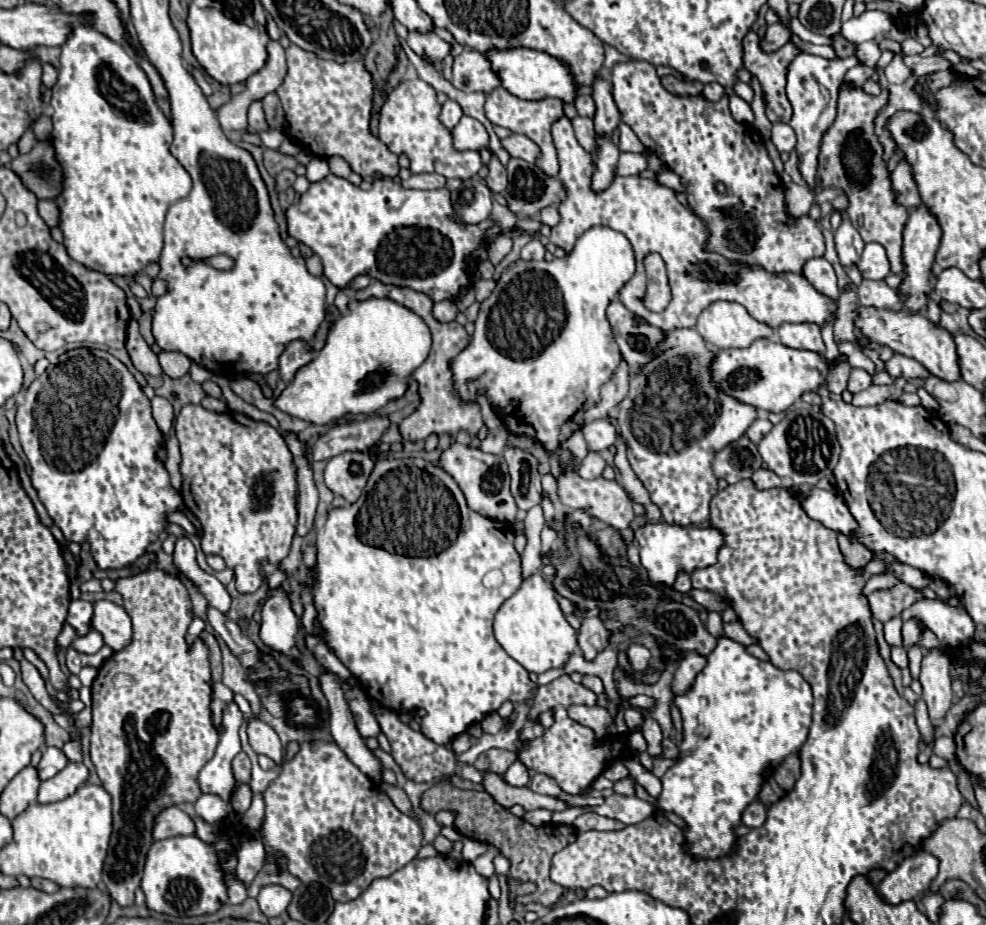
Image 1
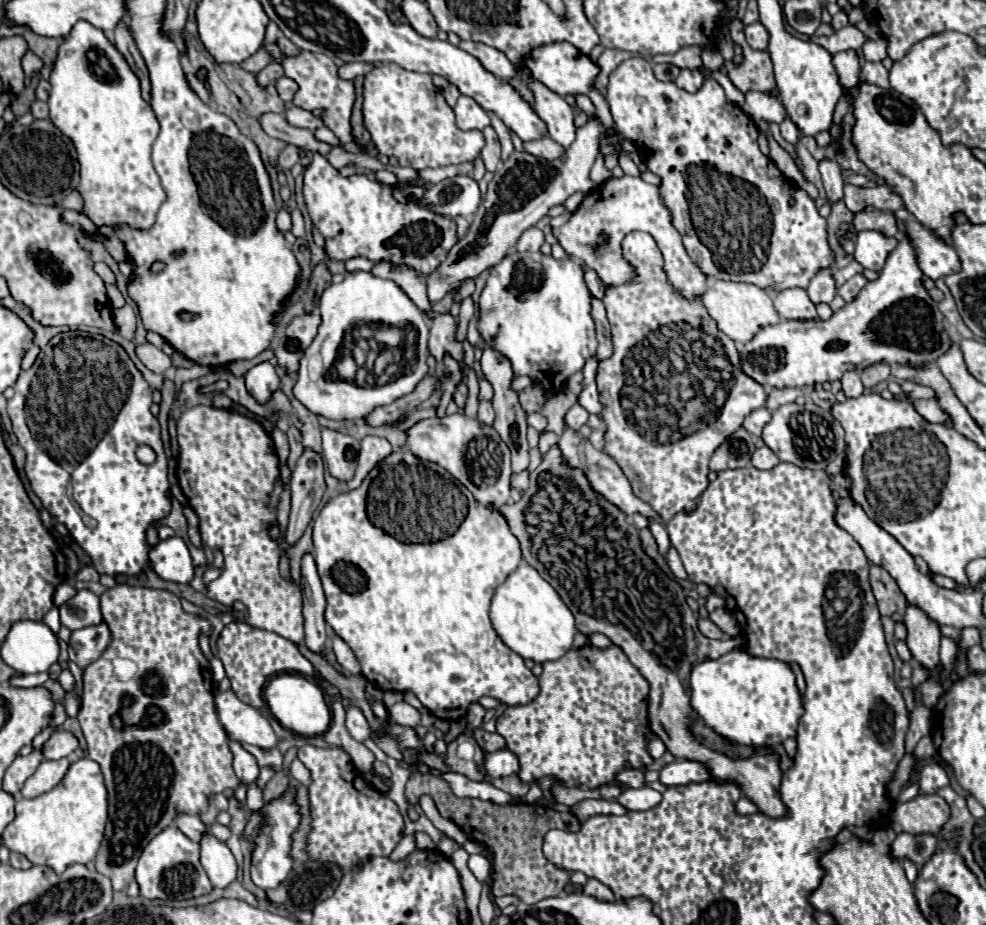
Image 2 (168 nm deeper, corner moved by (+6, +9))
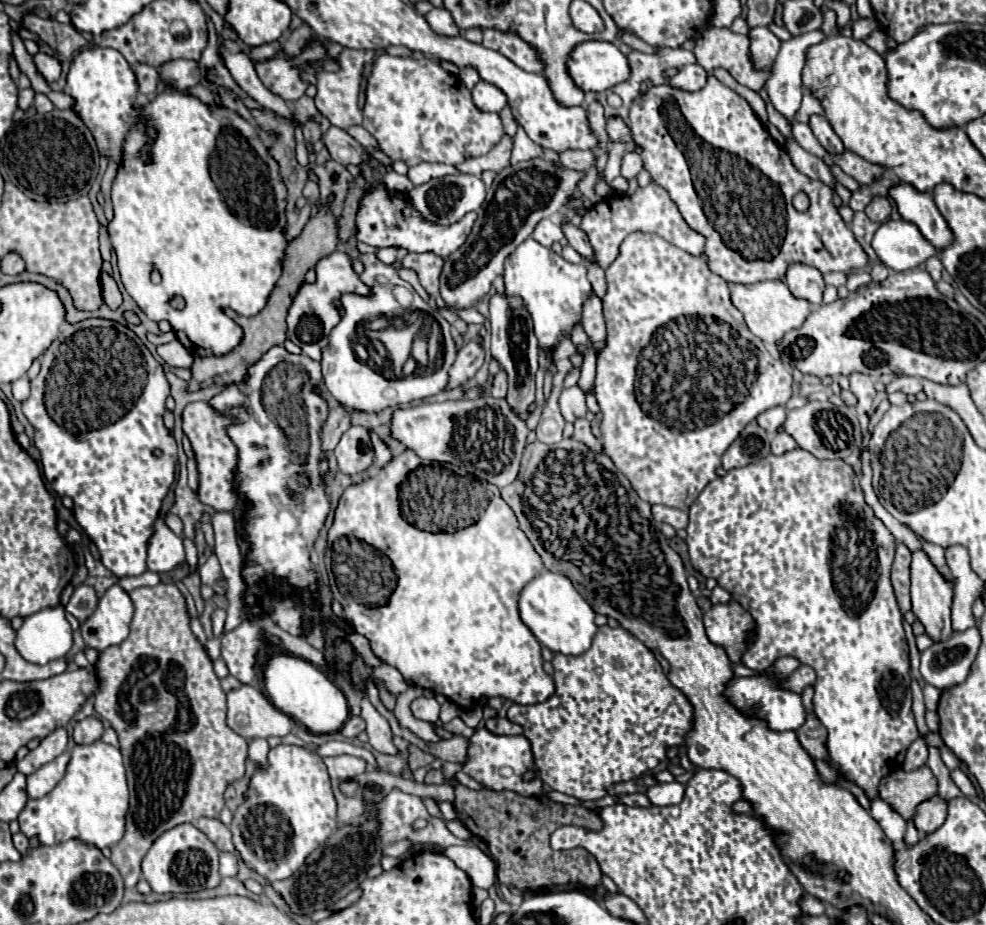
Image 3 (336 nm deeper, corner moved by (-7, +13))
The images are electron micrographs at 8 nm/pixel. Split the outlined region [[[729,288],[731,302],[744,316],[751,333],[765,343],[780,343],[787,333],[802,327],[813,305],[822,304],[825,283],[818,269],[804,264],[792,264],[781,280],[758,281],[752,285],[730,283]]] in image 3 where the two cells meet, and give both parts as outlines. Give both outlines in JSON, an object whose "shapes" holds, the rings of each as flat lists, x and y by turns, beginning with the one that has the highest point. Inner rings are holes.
{"shapes":[[[804,264,789,265,784,281,794,297,807,300,812,305,822,304,825,283,818,269]],[[784,278,781,280,758,281,752,285,740,285,730,283,731,302,742,316,751,330,751,333,759,337,765,343,780,343,783,336,794,329,800,329,812,310,809,301,794,297,790,292]]]}

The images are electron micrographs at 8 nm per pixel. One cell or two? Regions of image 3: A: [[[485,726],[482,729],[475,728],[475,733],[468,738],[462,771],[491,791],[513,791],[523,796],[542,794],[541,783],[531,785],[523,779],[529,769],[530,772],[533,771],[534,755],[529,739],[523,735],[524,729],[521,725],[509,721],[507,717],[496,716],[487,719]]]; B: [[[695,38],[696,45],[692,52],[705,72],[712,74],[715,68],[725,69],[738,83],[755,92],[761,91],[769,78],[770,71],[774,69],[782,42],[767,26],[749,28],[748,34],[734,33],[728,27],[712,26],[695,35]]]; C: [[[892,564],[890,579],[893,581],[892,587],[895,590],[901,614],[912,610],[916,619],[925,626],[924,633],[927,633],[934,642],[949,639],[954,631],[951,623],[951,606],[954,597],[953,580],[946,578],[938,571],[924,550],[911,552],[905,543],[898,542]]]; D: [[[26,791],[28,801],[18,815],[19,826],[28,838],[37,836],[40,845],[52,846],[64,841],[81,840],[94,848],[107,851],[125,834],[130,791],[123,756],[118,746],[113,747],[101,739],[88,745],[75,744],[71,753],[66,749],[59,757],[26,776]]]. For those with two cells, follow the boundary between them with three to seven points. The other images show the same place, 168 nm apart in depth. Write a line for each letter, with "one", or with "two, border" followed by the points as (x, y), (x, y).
A: two, border (485, 728), (497, 734), (522, 734)
B: two, border (748, 34), (748, 56), (751, 59), (752, 65), (756, 69), (767, 69), (769, 71)
C: two, border (912, 552), (909, 563), (909, 598), (912, 609)
D: two, border (71, 753), (64, 774), (54, 787), (43, 796), (28, 800)

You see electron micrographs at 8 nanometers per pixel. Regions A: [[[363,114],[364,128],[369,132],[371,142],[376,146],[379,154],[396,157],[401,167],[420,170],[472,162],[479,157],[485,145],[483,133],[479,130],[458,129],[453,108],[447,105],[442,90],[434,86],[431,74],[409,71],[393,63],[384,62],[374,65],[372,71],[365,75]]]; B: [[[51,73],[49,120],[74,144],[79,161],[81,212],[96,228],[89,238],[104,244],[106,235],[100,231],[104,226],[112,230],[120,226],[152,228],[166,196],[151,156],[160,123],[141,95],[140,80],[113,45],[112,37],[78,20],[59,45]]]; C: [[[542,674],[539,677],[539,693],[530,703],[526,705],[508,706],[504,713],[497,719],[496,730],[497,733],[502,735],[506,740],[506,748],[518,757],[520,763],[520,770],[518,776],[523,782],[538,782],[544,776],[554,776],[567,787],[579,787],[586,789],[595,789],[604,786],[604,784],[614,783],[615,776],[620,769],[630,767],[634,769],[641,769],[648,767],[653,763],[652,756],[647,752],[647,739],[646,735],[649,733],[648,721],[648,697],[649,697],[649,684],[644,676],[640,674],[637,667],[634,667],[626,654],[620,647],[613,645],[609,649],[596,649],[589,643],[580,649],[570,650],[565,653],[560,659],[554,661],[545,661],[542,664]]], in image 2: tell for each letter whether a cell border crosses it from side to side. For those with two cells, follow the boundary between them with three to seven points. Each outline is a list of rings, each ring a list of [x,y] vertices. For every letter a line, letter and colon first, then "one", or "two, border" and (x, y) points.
A: one
B: one
C: one

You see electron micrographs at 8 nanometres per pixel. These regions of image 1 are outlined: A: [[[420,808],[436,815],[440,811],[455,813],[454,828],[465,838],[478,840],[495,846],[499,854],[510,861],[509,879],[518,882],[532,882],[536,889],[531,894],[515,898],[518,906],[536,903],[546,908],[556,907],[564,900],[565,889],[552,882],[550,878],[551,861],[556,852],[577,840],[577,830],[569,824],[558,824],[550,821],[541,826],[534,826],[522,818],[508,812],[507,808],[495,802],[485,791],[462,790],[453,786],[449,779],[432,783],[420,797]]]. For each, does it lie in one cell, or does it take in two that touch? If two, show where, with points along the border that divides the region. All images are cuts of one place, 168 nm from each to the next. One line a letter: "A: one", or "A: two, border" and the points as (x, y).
A: one

